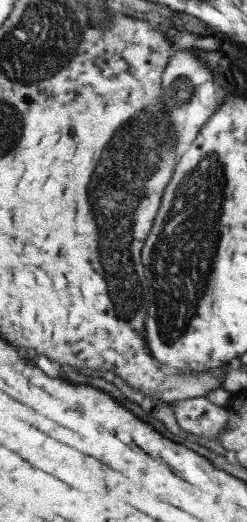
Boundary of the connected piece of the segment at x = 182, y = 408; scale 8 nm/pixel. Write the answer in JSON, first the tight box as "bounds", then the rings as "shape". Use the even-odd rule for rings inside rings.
{"bounds":[173,397,229,439],"shape":[[[207,397],[177,400],[173,409],[181,427],[189,433],[210,439],[219,438],[229,424],[229,413],[223,406],[211,403]]]}

